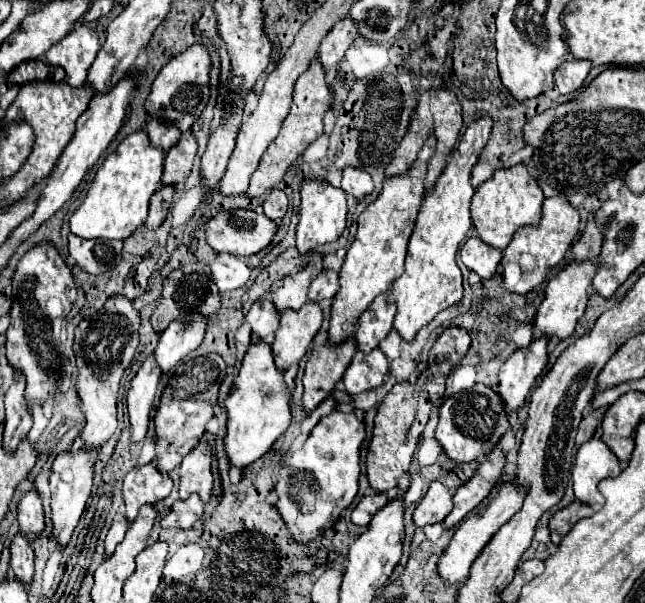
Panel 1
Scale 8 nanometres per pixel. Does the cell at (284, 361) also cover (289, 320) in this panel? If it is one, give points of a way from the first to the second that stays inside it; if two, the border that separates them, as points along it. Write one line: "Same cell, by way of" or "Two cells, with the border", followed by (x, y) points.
Same cell, by way of (291, 333)

